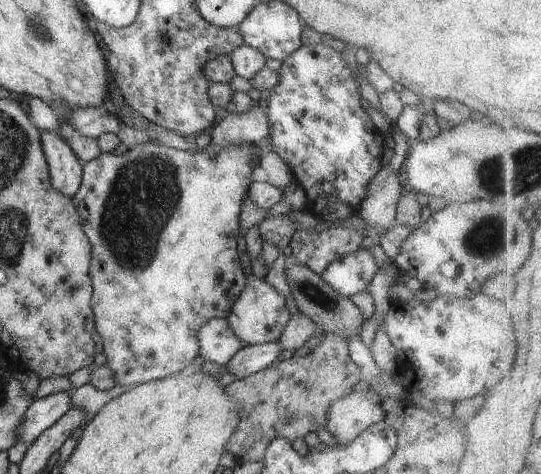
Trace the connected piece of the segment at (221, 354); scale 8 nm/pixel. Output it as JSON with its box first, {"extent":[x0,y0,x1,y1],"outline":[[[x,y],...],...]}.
{"extent":[197,318,244,365],"outline":[[[211,318],[197,332],[198,355],[204,361],[226,365],[227,361],[244,345],[225,318]]]}

